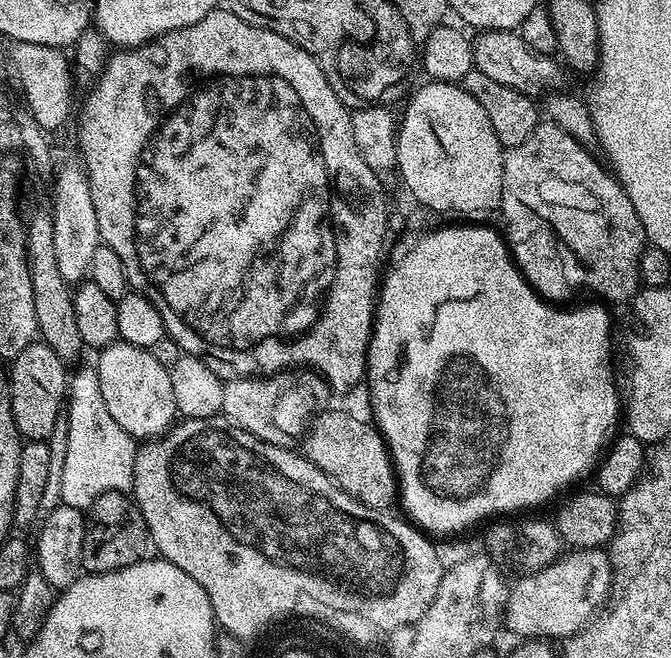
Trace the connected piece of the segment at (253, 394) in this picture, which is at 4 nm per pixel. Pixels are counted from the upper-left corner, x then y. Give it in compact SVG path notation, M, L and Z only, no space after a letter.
M285 370L275 376L251 376L225 383L222 412L239 428L279 448L295 449L314 417L329 407L330 389L324 377L311 370Z

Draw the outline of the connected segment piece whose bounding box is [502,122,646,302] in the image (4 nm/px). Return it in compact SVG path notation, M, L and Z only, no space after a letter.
M541 122L536 125L534 134L518 146L507 149L504 154L504 173L502 180L508 180L508 186L520 200L528 200L530 208L536 208L540 220L550 228L562 246L568 262L562 268L564 284L574 284L574 294L581 290L593 292L593 297L601 301L631 301L641 287L640 256L646 247L644 227L634 210L634 202L626 194L624 185L603 163L599 164L591 151L583 148L565 130L556 124Z

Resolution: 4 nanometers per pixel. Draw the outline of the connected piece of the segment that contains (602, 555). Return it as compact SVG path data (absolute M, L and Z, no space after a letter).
M601 548L575 549L560 556L554 563L523 576L524 578L516 584L513 583L509 589L505 604L505 629L520 636L518 638L565 640L580 632L607 603L612 588L611 555Z

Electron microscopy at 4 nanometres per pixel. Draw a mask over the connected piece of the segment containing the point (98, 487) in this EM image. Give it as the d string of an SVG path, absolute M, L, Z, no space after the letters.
M95 367L79 368L71 373L66 397L69 438L66 462L63 463L61 498L72 508L87 510L107 492L131 493L138 444L129 432L114 422L110 410L106 410Z

